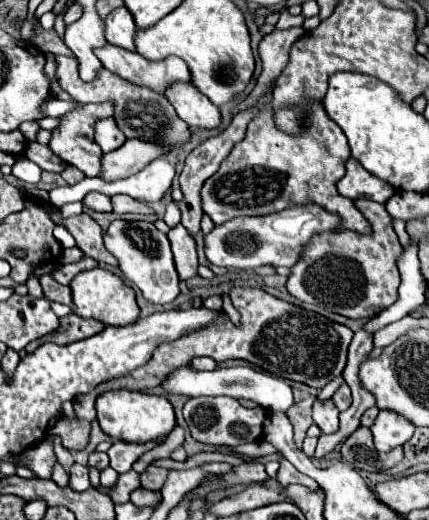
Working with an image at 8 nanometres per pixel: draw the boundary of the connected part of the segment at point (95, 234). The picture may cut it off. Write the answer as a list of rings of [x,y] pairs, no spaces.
[[[55,209],[53,213],[53,221],[55,223],[63,223],[69,233],[75,237],[77,247],[87,255],[93,257],[99,263],[105,265],[118,266],[118,261],[105,249],[103,245],[103,229],[97,225],[95,219],[91,219],[87,213],[79,215],[79,217],[69,217],[69,219],[61,219],[59,209]]]

